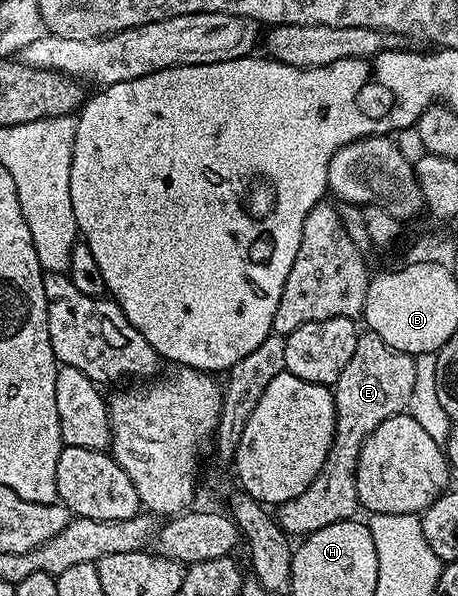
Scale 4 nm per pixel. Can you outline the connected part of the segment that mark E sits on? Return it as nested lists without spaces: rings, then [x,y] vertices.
[[[371,330],[360,334],[357,349],[353,349],[353,357],[349,357],[349,365],[345,365],[341,377],[337,377],[333,384],[335,432],[325,465],[305,493],[297,493],[297,497],[278,504],[277,522],[288,537],[306,537],[317,529],[325,529],[325,525],[356,518],[360,510],[357,461],[361,457],[361,445],[371,436],[373,429],[381,425],[381,421],[389,421],[389,417],[406,412],[409,397],[413,394],[414,378],[417,377],[415,358],[390,348]]]

